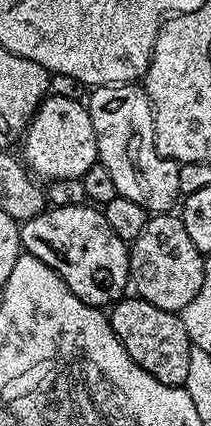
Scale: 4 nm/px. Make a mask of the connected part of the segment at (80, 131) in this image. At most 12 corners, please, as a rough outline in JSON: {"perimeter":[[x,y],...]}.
{"perimeter":[[46,97],[23,136],[45,181],[80,179],[99,162],[81,99]]}

